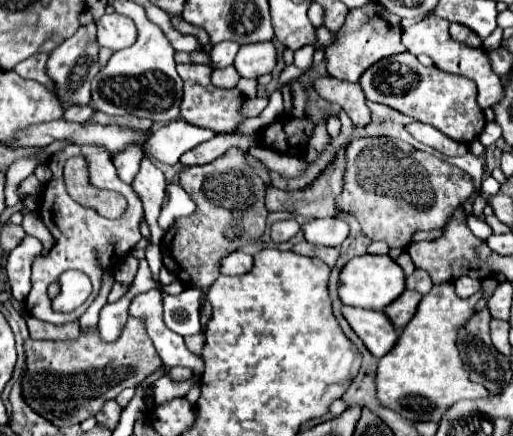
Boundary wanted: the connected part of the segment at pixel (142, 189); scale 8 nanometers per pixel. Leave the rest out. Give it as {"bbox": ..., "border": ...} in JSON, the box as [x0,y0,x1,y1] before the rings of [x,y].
{"bbox":[131,157,167,241],"border":[[[145,157],[141,161],[141,169],[139,169],[137,177],[133,179],[131,187],[133,187],[133,191],[139,195],[139,199],[143,203],[145,219],[147,219],[147,223],[151,227],[153,239],[155,241],[161,239],[163,237],[163,231],[157,225],[157,217],[161,213],[161,201],[165,197],[167,183],[165,183],[163,173],[155,167],[155,163],[149,157]]]}

